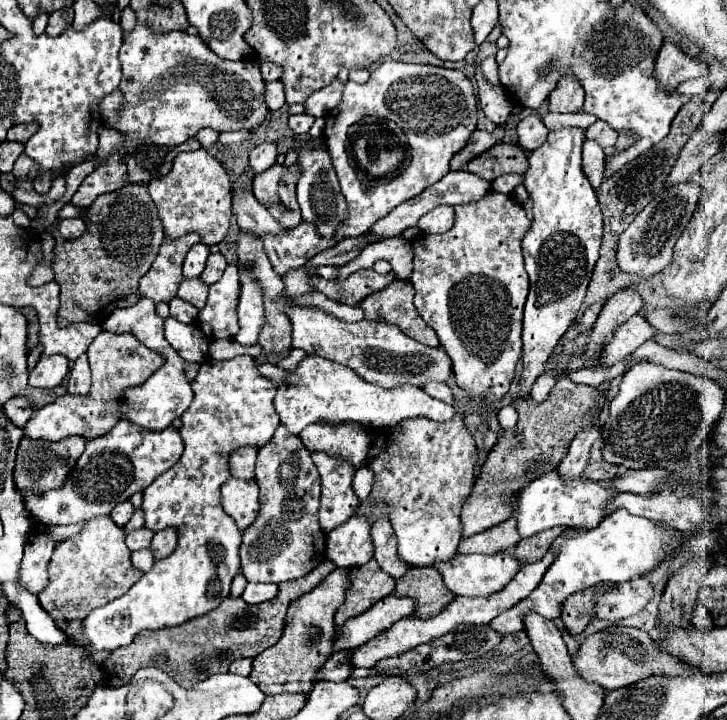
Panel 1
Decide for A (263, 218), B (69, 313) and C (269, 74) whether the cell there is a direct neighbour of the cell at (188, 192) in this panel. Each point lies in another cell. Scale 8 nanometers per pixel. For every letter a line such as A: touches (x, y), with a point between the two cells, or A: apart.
A: touches (232, 199)
B: touches (156, 210)
C: apart

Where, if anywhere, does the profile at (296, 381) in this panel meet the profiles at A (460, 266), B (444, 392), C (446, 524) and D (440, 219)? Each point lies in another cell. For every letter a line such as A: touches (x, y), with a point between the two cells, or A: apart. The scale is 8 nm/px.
A: apart
B: touches (436, 398)
C: touches (412, 418)
D: apart

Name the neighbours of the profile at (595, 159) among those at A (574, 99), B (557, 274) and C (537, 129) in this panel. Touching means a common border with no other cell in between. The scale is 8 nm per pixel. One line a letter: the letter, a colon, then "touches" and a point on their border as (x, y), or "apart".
A: apart
B: touches (581, 167)
C: apart

